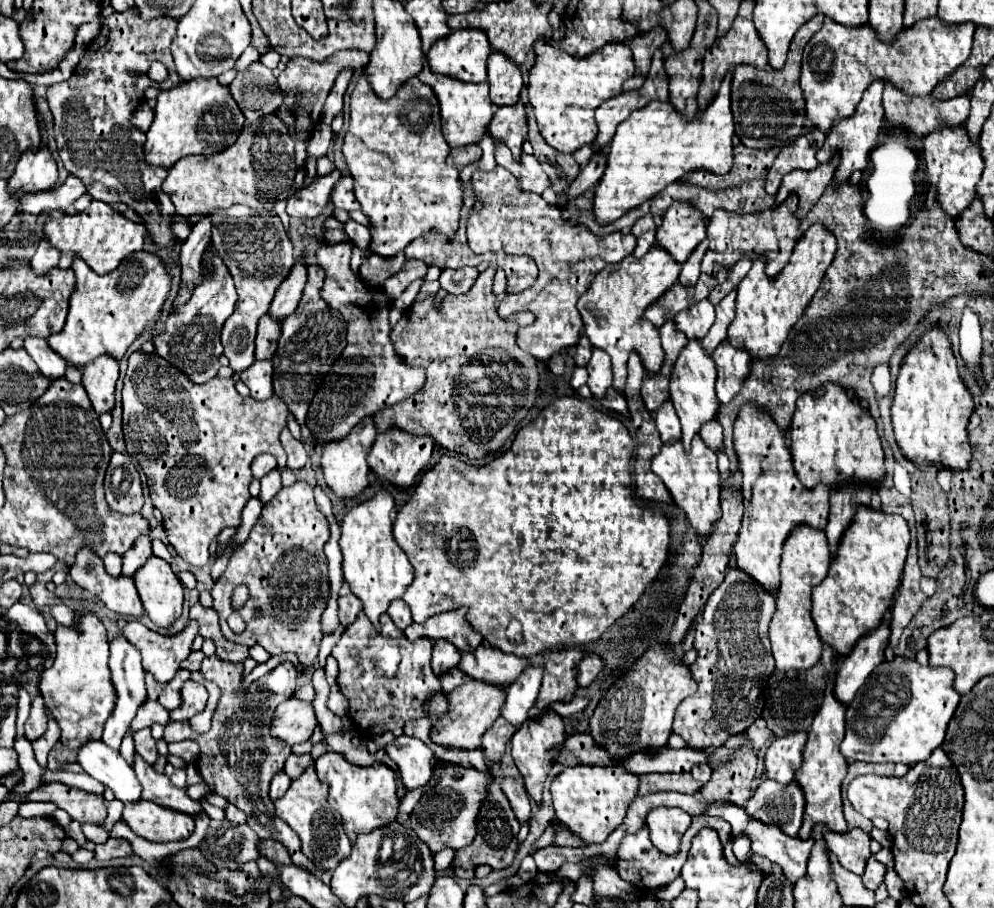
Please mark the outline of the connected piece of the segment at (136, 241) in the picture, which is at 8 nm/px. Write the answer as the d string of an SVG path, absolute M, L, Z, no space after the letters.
M92 201L92 205L78 215L66 215L62 219L48 217L44 233L52 247L56 247L60 253L72 251L76 257L84 259L86 265L98 275L114 271L130 253L142 251L146 239L146 227L142 223L128 221L102 201Z

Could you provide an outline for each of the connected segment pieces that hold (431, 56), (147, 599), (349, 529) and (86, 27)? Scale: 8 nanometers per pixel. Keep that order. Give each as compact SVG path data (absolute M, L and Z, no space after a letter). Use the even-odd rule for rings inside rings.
M462 29L436 41L426 59L434 73L480 83L486 81L486 61L490 53L488 39L480 29Z
M152 557L144 565L144 569L136 573L134 583L146 615L158 627L172 627L174 621L180 617L184 603L184 587L172 567L166 561Z
M378 491L374 499L360 503L346 513L340 537L340 549L344 555L344 579L350 585L352 593L362 601L362 611L368 615L376 631L380 631L378 617L386 613L388 605L394 599L400 599L404 595L414 579L414 567L392 537L392 509L392 495L388 491Z
M101 16L94 21L81 25L76 32L76 44L87 47L98 36L101 25Z

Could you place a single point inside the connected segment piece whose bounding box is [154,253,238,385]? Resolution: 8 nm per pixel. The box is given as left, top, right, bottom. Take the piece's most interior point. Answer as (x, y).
(191, 341)

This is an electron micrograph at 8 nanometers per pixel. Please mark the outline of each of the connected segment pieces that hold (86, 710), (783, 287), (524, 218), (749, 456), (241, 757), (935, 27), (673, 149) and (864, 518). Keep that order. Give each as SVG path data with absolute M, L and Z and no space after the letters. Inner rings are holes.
M90 613L80 615L80 627L82 633L58 625L56 661L50 669L44 669L44 673L40 675L40 695L46 707L52 711L52 717L60 725L60 741L70 749L78 749L82 743L88 741L98 741L102 737L104 721L110 717L116 703L116 691L112 689L108 669L106 629L102 621ZM82 719L86 719L86 737L82 733Z
M812 225L806 235L796 243L790 263L784 267L776 281L764 277L764 257L752 263L750 273L738 285L736 319L728 327L728 343L750 353L752 359L776 357L796 321L804 315L812 297L820 289L822 277L830 267L836 253L836 237L822 225Z
M500 165L490 173L474 171L472 187L474 195L482 203L482 209L470 211L468 217L466 237L470 249L474 253L504 251L514 255L530 255L538 267L536 283L516 295L506 295L498 307L500 317L510 317L512 313L526 309L536 315L532 325L518 331L518 347L538 361L548 361L552 355L576 347L584 327L576 309L578 297L608 263L620 263L626 255L632 255L636 239L630 233L596 237L582 225L568 225L556 205L548 205L536 193L522 191L516 177L512 177L512 173Z
M744 405L740 409L734 423L734 447L742 472L745 506L742 529L734 545L736 565L758 585L768 589L768 593L776 593L780 587L780 557L784 541L798 525L808 525L814 529L826 527L830 491L824 487L808 491L804 485L800 485L800 479L792 469L792 457L786 447L784 433L778 431L776 423L766 411L754 405Z
M216 655L206 657L202 661L202 675L210 681L214 681L222 689L222 699L218 703L218 709L212 717L212 729L206 735L198 735L190 729L188 721L182 723L168 723L164 731L164 739L168 743L174 741L184 741L184 739L194 739L200 745L200 755L198 755L198 771L210 791L222 795L228 803L236 805L248 815L248 825L254 829L254 833L260 839L274 839L280 841L290 857L292 863L310 871L310 873L322 873L322 867L316 867L308 857L302 855L300 851L300 837L282 821L276 819L274 815L274 803L268 797L268 787L270 781L276 773L284 769L284 761L292 753L290 745L284 745L282 741L276 741L268 733L268 723L272 721L272 713L278 707L278 703L286 701L294 689L296 689L296 667L290 663L280 663L275 669L262 679L254 681L246 695L236 695L234 689L242 683L242 665L220 661Z
M934 17L928 21L920 21L920 25L914 25L912 29L902 29L902 33L896 37L892 45L884 45L882 41L876 41L876 33L872 33L868 25L864 29L844 29L842 25L836 25L836 21L824 21L822 29L812 37L812 41L804 49L800 87L804 91L806 117L816 129L828 133L840 119L852 117L856 105L862 99L862 93L868 89L872 81L892 83L908 97L930 95L940 81L946 81L950 75L954 75L954 71L970 57L974 29L974 25L962 25L960 29L952 29L948 25L940 25L940 19Z
M732 75L722 81L714 101L694 121L686 121L670 103L652 101L618 125L610 143L606 171L594 189L592 211L600 225L610 225L626 211L640 207L670 183L680 181L688 171L700 169L726 175L732 169L734 121L730 113L730 83Z
M860 507L854 523L846 529L836 559L830 563L828 577L812 591L812 617L818 629L818 637L828 643L836 655L850 655L856 641L872 629L878 629L890 611L892 599L898 593L900 579L904 573L906 551L910 543L910 529L900 515L886 515L882 511L874 511L870 507Z

